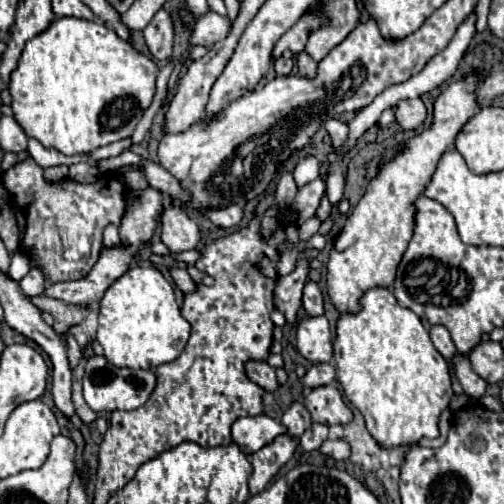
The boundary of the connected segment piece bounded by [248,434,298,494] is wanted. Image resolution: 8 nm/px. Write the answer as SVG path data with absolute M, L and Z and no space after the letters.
M282 434L282 436L278 436L278 440L274 440L274 444L268 444L266 448L262 448L250 456L252 466L254 466L254 472L248 480L250 494L258 494L266 488L266 484L274 478L278 468L282 468L286 464L286 460L290 460L296 446L298 446L298 438Z

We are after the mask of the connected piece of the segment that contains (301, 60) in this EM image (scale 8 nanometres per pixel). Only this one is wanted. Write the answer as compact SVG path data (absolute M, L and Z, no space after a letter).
M300 52L300 54L296 56L296 64L298 64L298 70L300 70L300 76L302 76L302 78L316 78L318 62L310 60L310 56L306 56L304 52Z

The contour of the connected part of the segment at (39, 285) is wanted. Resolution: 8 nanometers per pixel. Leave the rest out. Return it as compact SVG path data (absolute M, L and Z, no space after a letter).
M32 268L22 280L20 280L20 288L22 288L22 292L26 294L26 296L40 296L42 292L44 292L44 288L46 288L46 282L44 282L44 276L42 276L42 272L38 270L38 268Z

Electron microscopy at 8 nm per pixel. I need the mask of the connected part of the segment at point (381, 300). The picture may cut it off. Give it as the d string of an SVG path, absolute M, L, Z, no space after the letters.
M376 286L360 298L358 312L344 312L336 324L334 338L334 360L338 380L344 388L346 398L362 412L370 434L382 446L400 446L414 444L420 438L438 436L438 416L450 404L452 384L446 360L430 342L428 330L422 326L420 318L410 310L398 304L390 288Z

